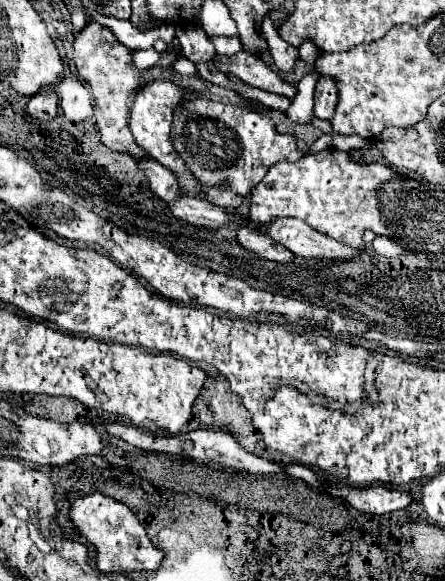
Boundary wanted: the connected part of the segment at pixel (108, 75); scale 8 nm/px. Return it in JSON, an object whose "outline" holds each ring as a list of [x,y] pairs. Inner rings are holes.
{"outline":[[[89,22],[75,38],[73,56],[75,56],[75,66],[77,66],[79,76],[85,78],[91,86],[95,126],[97,126],[97,132],[101,136],[101,142],[107,148],[117,150],[117,152],[125,152],[137,160],[151,158],[147,154],[147,150],[143,150],[135,142],[131,128],[129,128],[129,116],[131,116],[129,100],[139,92],[139,88],[143,88],[147,82],[151,82],[151,80],[145,80],[147,70],[139,70],[131,64],[133,50],[129,50],[125,44],[121,44],[109,28],[97,24],[97,22]]]}

